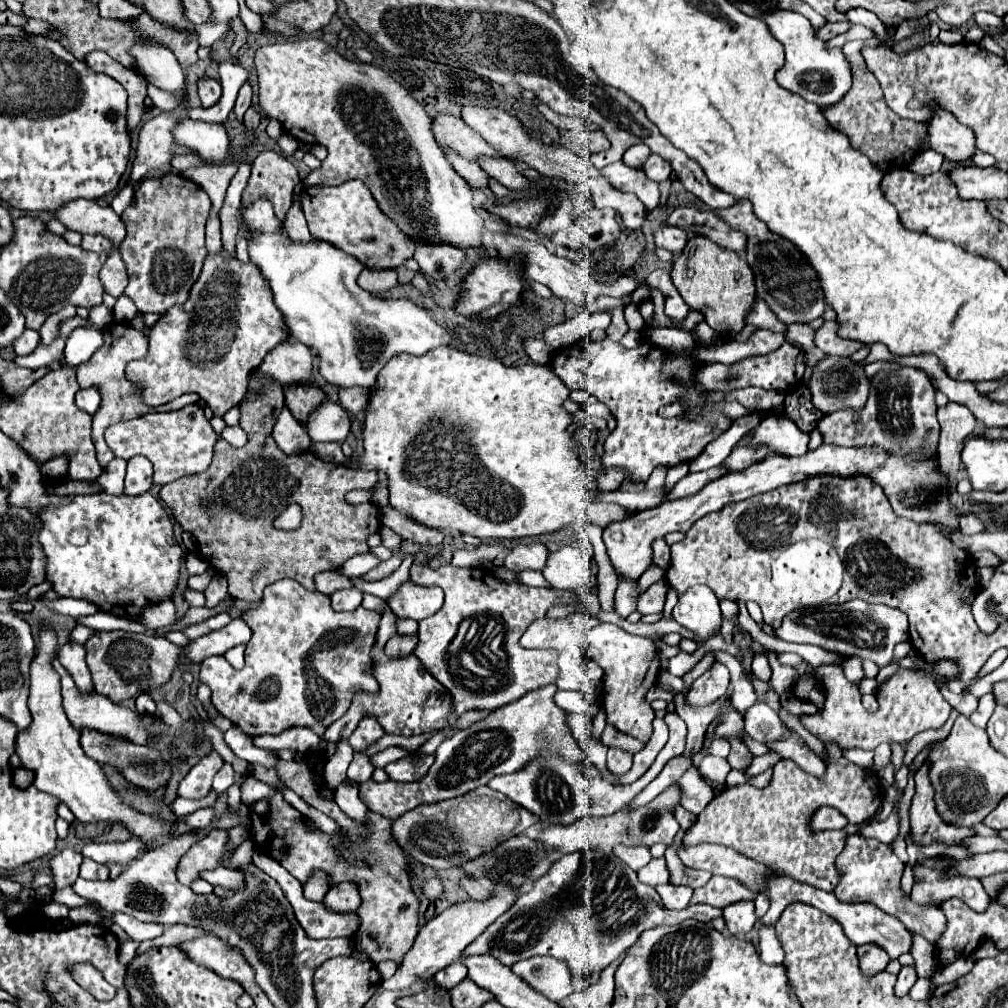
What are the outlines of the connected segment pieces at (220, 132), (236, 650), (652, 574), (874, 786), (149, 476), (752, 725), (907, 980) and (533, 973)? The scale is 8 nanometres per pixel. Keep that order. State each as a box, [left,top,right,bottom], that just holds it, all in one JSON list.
[[175,119,231,165],[223,645,245,667],[637,565,665,593],[683,745,881,891],[125,457,153,495],[745,701,795,743],[895,965,917,995],[511,957,575,1001]]

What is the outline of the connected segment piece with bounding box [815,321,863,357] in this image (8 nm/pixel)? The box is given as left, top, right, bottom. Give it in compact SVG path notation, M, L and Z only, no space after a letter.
M825 321L823 327L817 329L815 345L823 353L839 355L839 357L853 355L857 349L863 347L863 345L859 345L859 341L843 341L843 337L839 337L839 325L835 325L835 321Z

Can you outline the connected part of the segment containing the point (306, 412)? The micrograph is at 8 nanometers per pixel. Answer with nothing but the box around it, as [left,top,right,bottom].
[285,385,327,425]

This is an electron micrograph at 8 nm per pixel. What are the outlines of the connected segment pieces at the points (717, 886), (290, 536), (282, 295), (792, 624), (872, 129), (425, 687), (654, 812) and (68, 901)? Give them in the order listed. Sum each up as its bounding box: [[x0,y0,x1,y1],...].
[[691,877,755,909],[161,399,379,603],[243,201,455,387],[777,601,909,667],[823,41,927,171],[325,655,453,741],[537,783,679,853],[53,889,87,909]]

